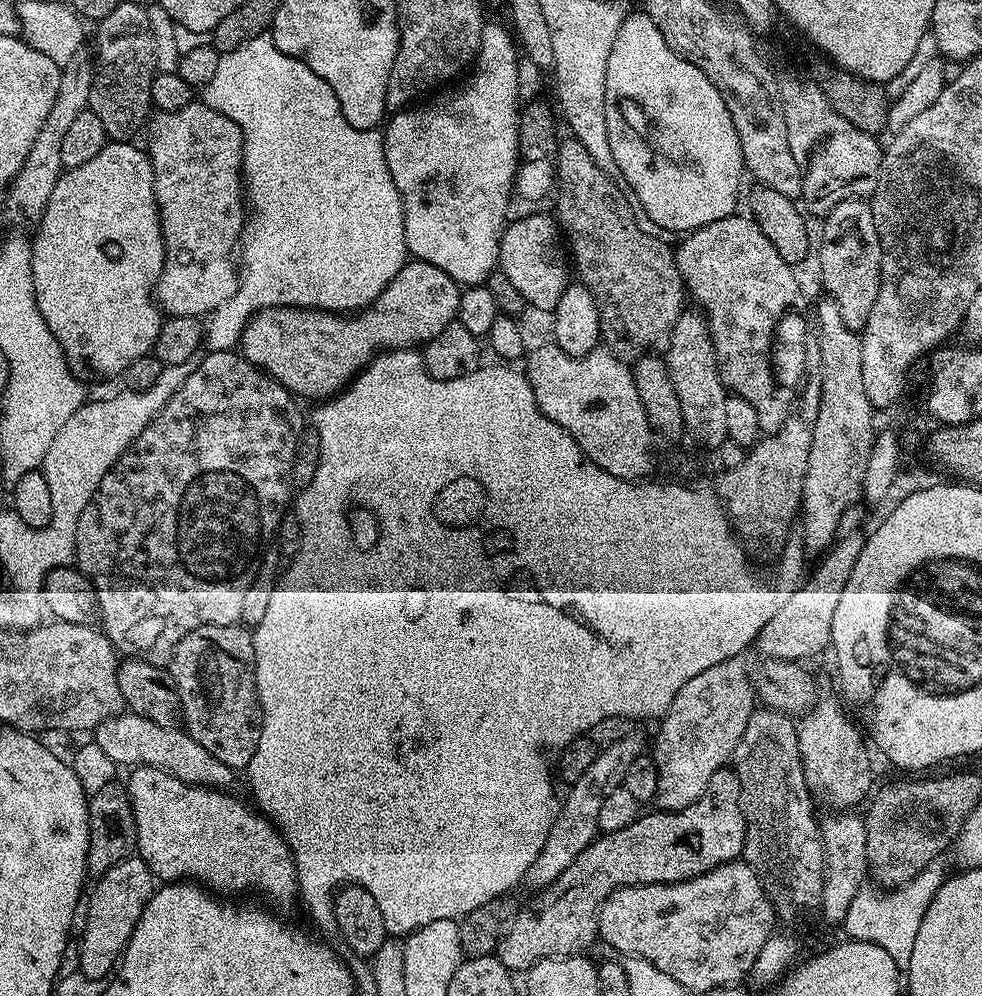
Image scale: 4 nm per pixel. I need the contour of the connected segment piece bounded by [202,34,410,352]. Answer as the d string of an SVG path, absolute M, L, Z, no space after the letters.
M271 35L250 38L238 50L223 53L218 62L214 78L202 89L203 103L210 105L218 114L226 114L242 130L244 139L244 167L242 179L246 193L246 204L251 215L247 217L246 227L242 233L242 243L238 248L238 283L236 292L222 306L208 313L204 324L206 344L211 351L227 352L237 347L244 326L261 308L273 306L295 306L298 308L314 308L317 310L359 310L373 304L386 290L386 286L396 277L398 270L409 259L410 253L404 237L404 198L398 194L398 186L394 186L394 178L390 178L390 170L386 166L384 153L384 133L375 128L355 128L346 122L340 109L334 90L310 66L306 66L299 56L282 54L278 46L274 46Z

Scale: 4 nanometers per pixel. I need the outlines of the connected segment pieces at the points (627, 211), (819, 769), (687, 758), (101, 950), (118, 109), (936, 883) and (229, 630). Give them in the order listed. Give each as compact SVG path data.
M574 138L567 139L561 139L557 143L554 153L556 161L554 212L558 217L563 235L566 237L566 244L570 249L575 271L576 268L580 271L579 283L588 287L598 306L600 334L603 343L621 360L635 362L641 356L649 355L653 350L667 349L672 337L674 322L685 307L684 280L680 277L680 271L676 265L675 251L670 244L668 248L666 241L651 236L647 232L649 229L643 223L640 225L636 221L637 213L634 211L625 189L613 179L609 172L602 170L602 166L598 166L598 162L594 162L594 158L590 158L590 153L586 150L586 146L582 146L582 142L578 142Z
M820 698L809 712L804 713L798 724L800 761L804 767L804 776L808 779L808 790L819 803L821 800L832 808L838 808L834 810L855 809L852 807L874 788L872 764L868 761L869 745L861 729L852 725L853 717L849 716L834 701Z
M733 658L702 670L690 678L659 721L654 759L658 770L657 809L677 812L690 806L708 790L710 778L736 753L738 742L754 711L754 693L749 669L743 659Z
M136 854L118 862L118 866L106 870L95 884L96 888L91 889L90 914L86 918L83 932L78 936L80 940L78 959L82 975L91 980L104 980L117 967L128 939L132 937L134 926L138 918L142 918L142 910L158 884L150 866Z
M121 2L104 20L99 21L97 28L100 29L96 32L95 72L93 74L93 85L90 87L88 111L98 114L104 135L109 141L128 142L133 139L132 135L139 128L141 131L145 127L146 121L154 108L152 80L157 74L157 56L146 7L143 3L127 4L127 2Z
M935 867L923 868L920 873L903 888L895 890L862 890L850 902L850 910L846 910L846 918L842 925L845 937L862 942L870 942L874 946L882 946L890 958L902 970L910 966L910 954L914 950L914 937L918 934L918 926L922 926L922 918L926 914L926 906L934 898L934 894L944 883L945 873L935 872Z
M239 623L226 626L203 624L198 630L188 632L182 642L178 642L170 661L170 671L176 684L176 692L180 696L182 720L189 735L226 766L235 770L247 769L254 758L254 750L258 750L258 738L264 717L260 709L260 695L256 689L252 632Z

